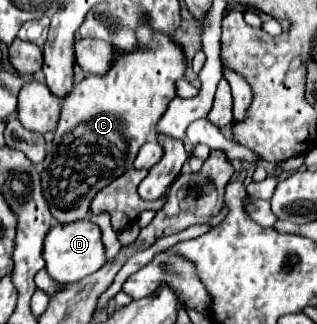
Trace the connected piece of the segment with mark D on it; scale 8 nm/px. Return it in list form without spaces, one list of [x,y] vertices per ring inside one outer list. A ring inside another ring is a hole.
[[[77,221],[77,223],[67,223],[67,225],[53,225],[49,235],[45,237],[45,247],[43,255],[47,261],[47,271],[49,275],[59,281],[59,283],[75,283],[81,281],[83,277],[99,271],[105,263],[105,245],[101,241],[101,229],[93,221]]]

